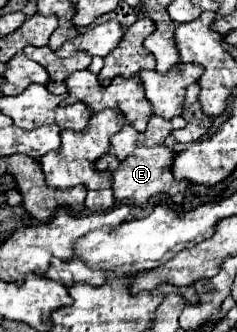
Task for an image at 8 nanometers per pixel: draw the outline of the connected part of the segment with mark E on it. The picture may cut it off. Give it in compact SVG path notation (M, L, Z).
M157 145L157 147L139 147L135 153L131 153L127 159L119 161L115 155L107 153L101 159L97 159L97 169L109 171L113 175L113 195L117 201L129 201L135 205L145 205L153 195L157 193L165 193L169 195L173 201L177 199L177 203L181 203L183 199L183 189L185 183L177 181L171 175L171 161L173 161L175 153L165 147L165 145Z

